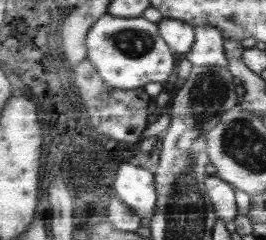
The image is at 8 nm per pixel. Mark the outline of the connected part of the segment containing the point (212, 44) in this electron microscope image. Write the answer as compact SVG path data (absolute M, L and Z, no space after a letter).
M211 25L194 27L197 31L196 40L190 52L183 54L193 65L219 65L227 67L225 40L222 31Z

